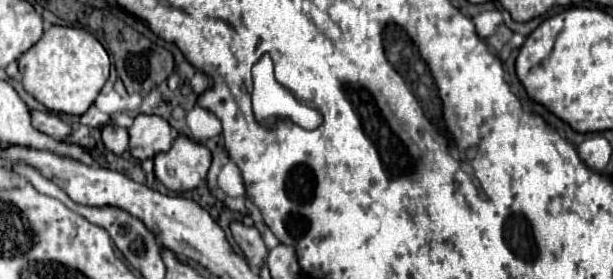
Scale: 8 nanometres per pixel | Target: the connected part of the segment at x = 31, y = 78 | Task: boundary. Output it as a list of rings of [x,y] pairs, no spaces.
[[[53,25],[18,58],[24,90],[52,112],[82,116],[108,80],[110,58],[104,46],[86,30]]]

